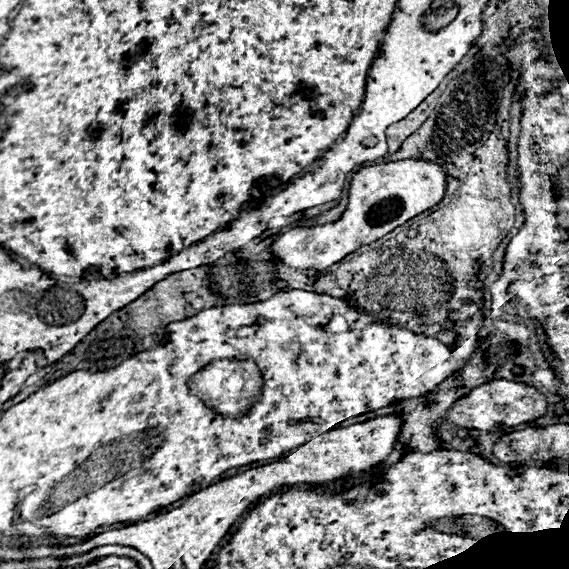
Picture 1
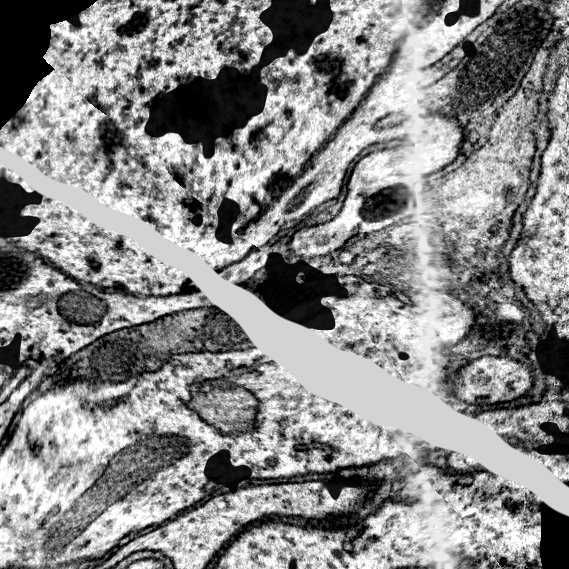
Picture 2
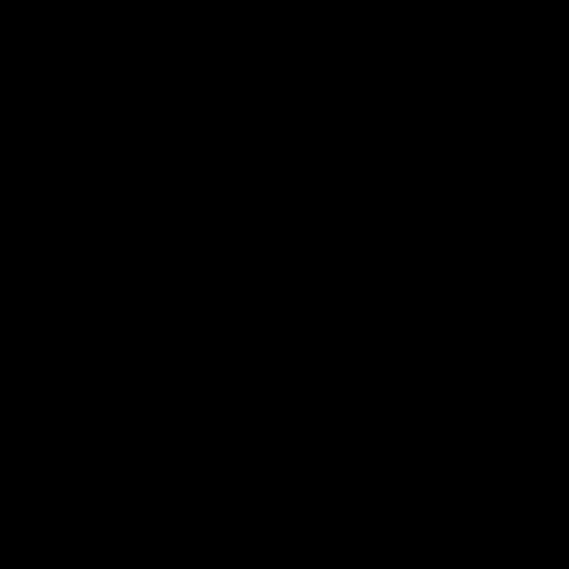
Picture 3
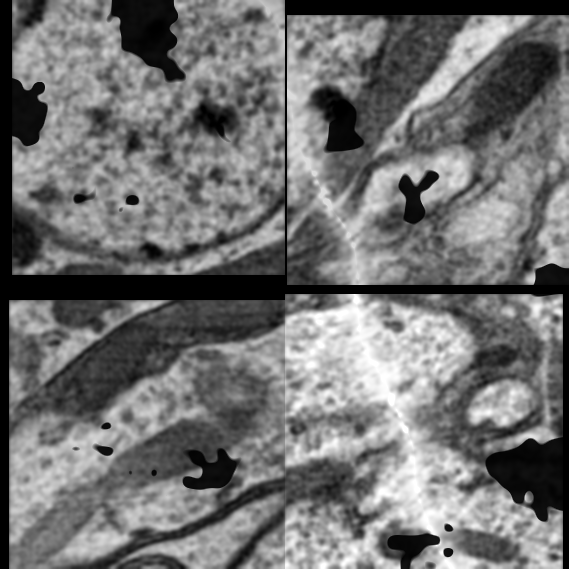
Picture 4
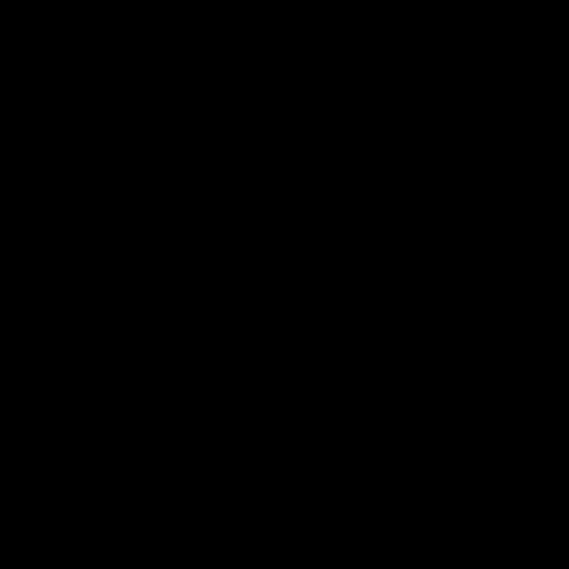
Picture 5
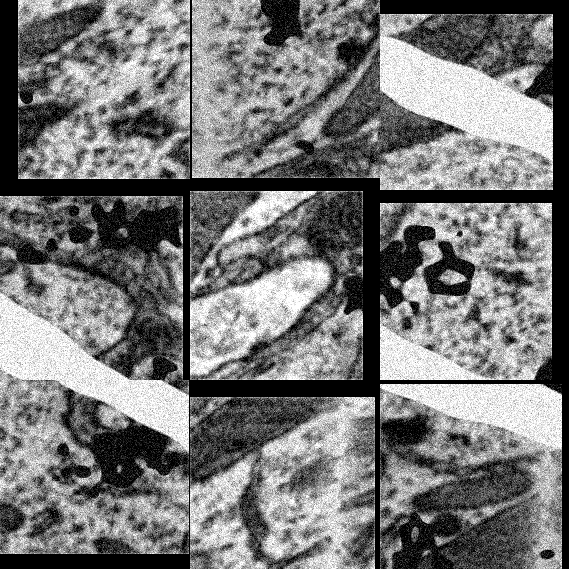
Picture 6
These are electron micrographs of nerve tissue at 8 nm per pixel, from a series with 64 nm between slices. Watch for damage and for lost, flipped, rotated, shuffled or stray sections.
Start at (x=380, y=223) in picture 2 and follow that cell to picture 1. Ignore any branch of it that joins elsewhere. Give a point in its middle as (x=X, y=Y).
(x=382, y=195)

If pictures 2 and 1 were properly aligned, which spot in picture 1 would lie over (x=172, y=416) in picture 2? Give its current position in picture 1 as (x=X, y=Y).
(x=170, y=396)

